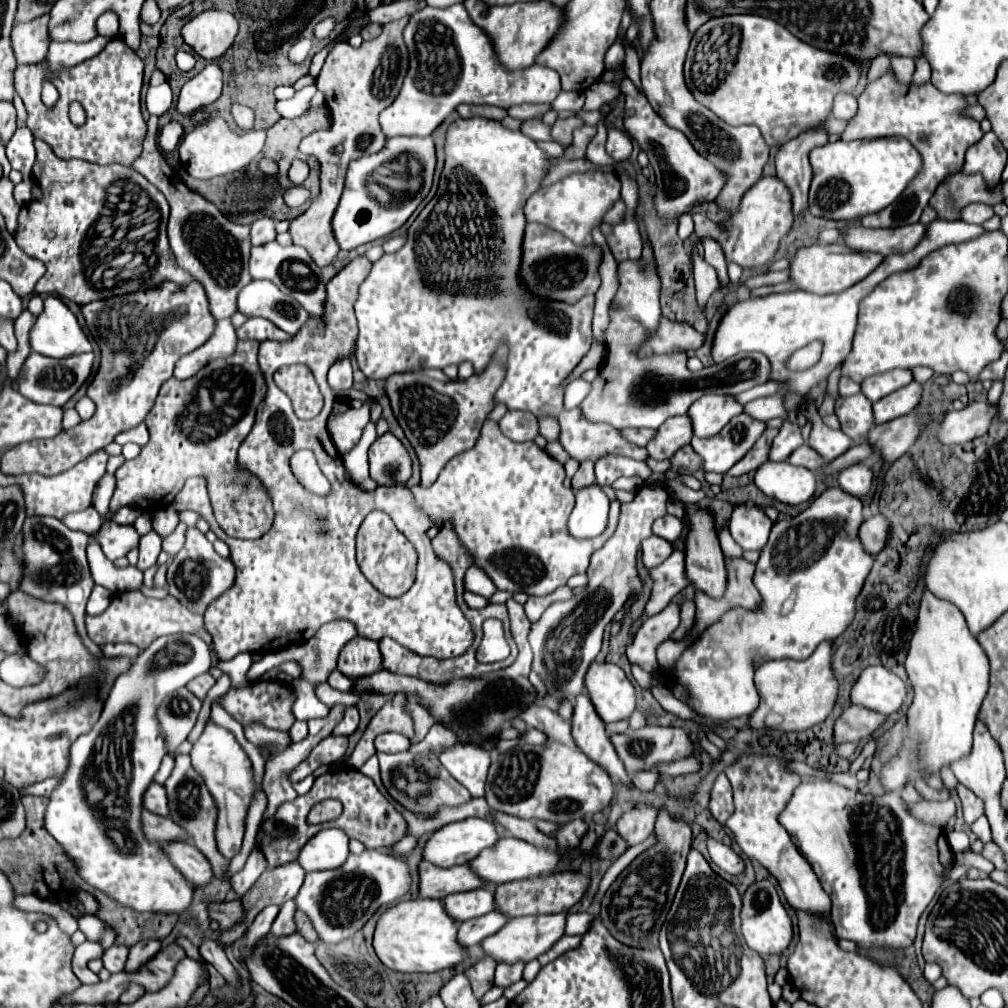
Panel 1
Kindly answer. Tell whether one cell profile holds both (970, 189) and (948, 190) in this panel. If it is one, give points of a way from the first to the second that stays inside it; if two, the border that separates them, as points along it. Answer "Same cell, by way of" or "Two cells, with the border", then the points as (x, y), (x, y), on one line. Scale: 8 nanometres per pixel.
Same cell, by way of (959, 193)

